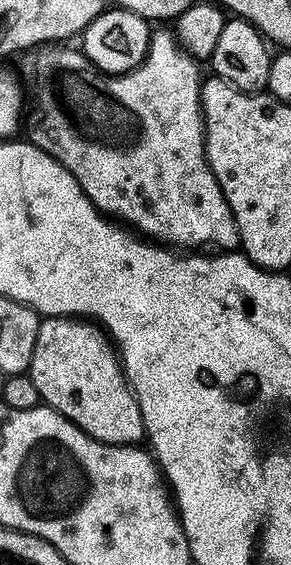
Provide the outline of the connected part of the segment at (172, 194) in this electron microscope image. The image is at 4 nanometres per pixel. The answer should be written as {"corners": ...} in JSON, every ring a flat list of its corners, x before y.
{"corners":[[160,26,160,28,151,33,150,39,148,41,148,55,144,57,142,63,139,64,138,67,132,68,129,72,122,72,119,75,109,74,107,72,101,72,99,68,95,68,92,64,88,63,88,57,84,55,83,51,77,50,76,52,72,48,63,48,66,47,63,43,53,42,53,43,45,43,43,46,34,47,29,51,23,53,22,59,24,59,24,80,22,76,22,84,26,89,26,128,28,124,28,136,27,139,31,141,31,143,35,144,36,147,41,148,43,152,46,154,50,154,53,156,60,165,66,170,70,170,70,174,76,179,78,182,78,186,82,186,82,190,85,194,90,198,90,202,94,202,94,206,99,208,101,212,107,214,112,218,119,218,125,225,131,226,139,235,153,241,159,242,164,246,175,246,180,250,200,250,203,244,217,244,215,247,220,250,236,250,240,248,240,235,238,234,238,226,234,222,234,214,230,210,230,206,226,202,226,198,222,194,222,190,218,186,218,178,214,178,214,174,212,173,212,167,208,165,208,156,204,152,204,114,200,110,200,86,202,83,202,75,200,76,200,68,201,65,198,63,196,59,193,58,189,52,185,50,185,48,180,47,179,40,176,39,175,35,171,31,168,32,166,27]]}

